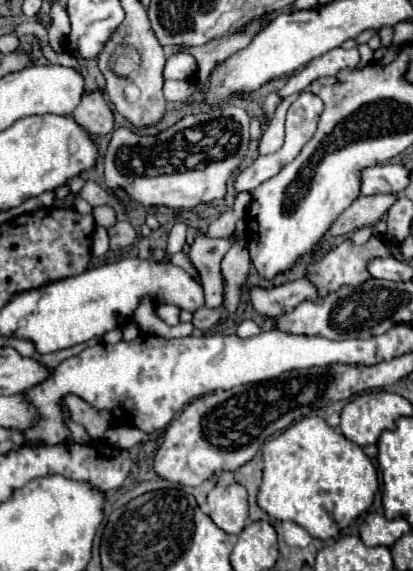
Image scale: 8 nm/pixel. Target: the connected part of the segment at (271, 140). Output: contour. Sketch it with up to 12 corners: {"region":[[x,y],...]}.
{"region":[[293,97],[279,105],[263,131],[259,155],[279,151],[285,139],[285,113]]}

